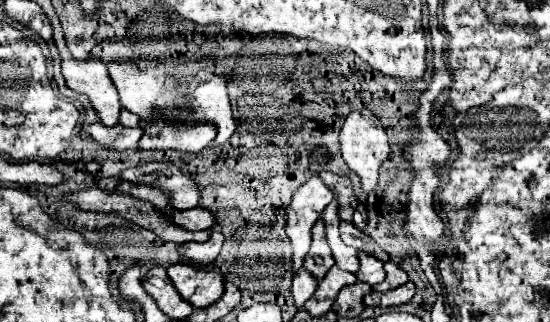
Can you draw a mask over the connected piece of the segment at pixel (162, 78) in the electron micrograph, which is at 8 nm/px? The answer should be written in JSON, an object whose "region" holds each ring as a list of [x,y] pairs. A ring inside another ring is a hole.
{"region":[[[188,60],[188,62],[108,62],[110,78],[120,94],[120,102],[130,112],[142,118],[164,116],[172,120],[210,120],[218,124],[218,136],[212,146],[222,146],[232,136],[232,108],[228,100],[228,76],[214,74],[216,60]]]}

